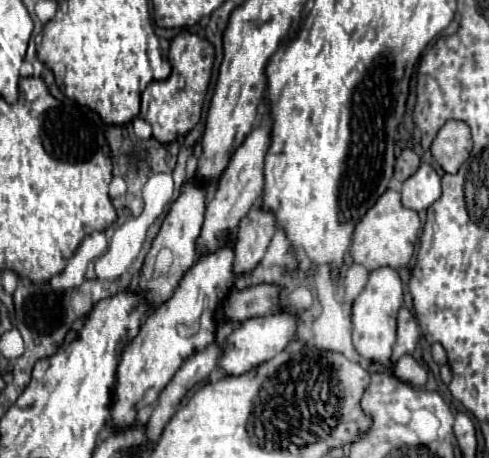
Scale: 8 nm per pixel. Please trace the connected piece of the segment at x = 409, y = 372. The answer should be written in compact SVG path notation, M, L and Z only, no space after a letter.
M411 355L403 356L398 363L396 363L396 377L404 379L412 386L422 387L427 382L427 370L417 362Z

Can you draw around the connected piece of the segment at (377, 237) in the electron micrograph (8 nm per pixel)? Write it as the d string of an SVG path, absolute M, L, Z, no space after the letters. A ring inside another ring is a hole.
M388 189L358 221L354 235L352 235L350 257L354 263L366 267L368 271L374 271L378 267L390 267L398 271L410 263L420 229L422 229L422 223L420 223L418 213L402 207L400 193Z

